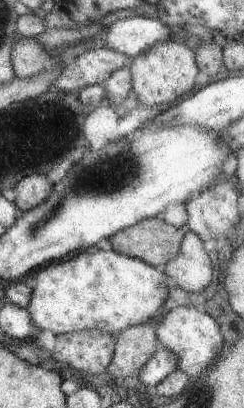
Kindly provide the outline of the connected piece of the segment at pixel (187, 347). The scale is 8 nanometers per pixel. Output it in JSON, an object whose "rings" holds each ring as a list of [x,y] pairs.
{"rings":[[[179,306],[170,309],[154,327],[159,344],[177,356],[176,369],[181,370],[190,379],[196,378],[203,370],[211,366],[219,353],[226,347],[226,341],[219,334],[219,326],[213,318],[201,309]]]}

